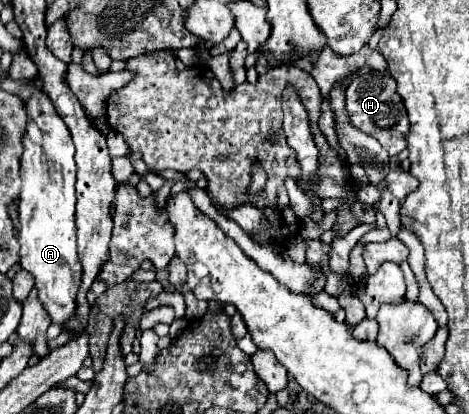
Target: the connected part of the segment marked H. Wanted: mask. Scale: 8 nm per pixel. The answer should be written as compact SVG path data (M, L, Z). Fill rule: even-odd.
M365 70L355 76L355 80L351 80L351 84L347 86L347 112L351 116L351 124L377 138L391 156L407 148L405 134L409 132L409 120L403 100L395 90L395 78L391 74L379 70Z

